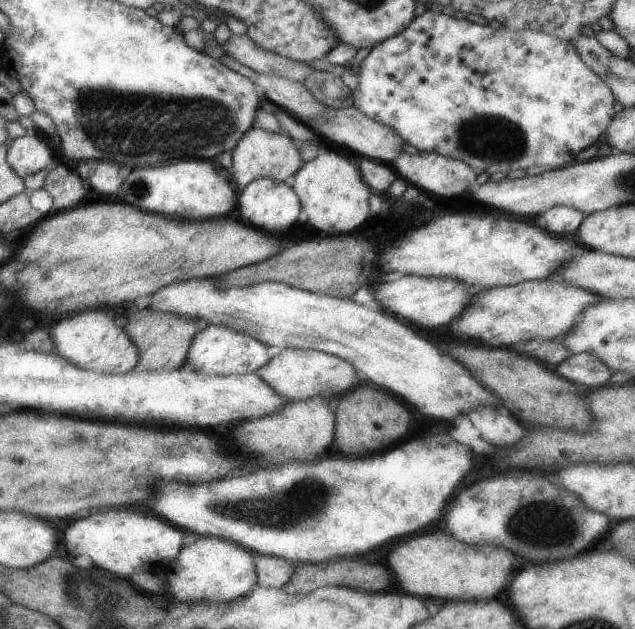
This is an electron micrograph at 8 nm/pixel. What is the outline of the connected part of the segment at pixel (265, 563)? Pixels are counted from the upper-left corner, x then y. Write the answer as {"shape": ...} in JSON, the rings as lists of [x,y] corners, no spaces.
{"shape":[[[253,553],[252,563],[256,570],[257,585],[264,588],[280,588],[290,579],[295,564],[274,556]]]}

